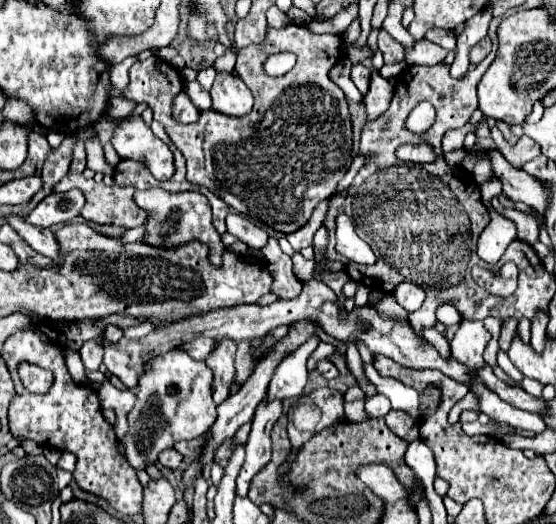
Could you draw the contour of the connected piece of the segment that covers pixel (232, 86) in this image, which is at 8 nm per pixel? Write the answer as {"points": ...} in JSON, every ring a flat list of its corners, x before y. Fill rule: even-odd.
{"points":[[237,72,217,74,211,88,211,100,211,110,225,116,247,116,253,108,253,94]]}

